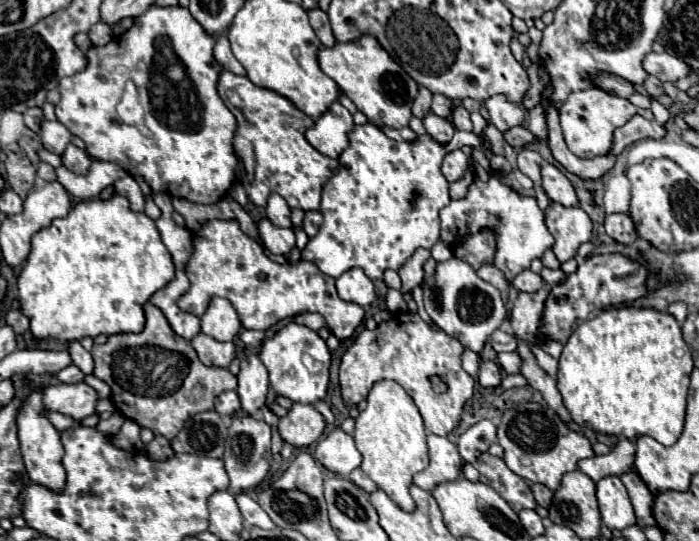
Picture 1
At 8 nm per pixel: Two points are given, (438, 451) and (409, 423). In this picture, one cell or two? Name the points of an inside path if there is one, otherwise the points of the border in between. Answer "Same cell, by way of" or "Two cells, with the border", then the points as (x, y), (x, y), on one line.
Two cells, with the border (414, 484), (414, 476), (417, 473), (420, 473), (421, 471), (427, 469), (430, 463), (427, 445), (428, 434)

